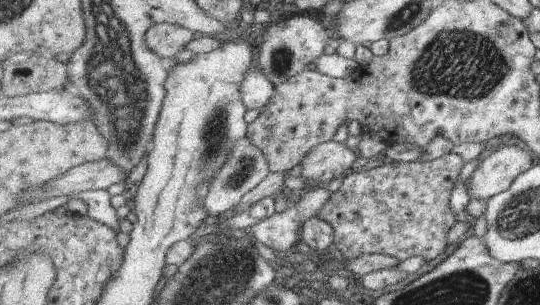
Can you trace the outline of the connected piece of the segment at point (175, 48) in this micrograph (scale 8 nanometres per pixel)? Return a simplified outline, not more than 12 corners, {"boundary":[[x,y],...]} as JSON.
{"boundary":[[162,22],[147,33],[147,42],[171,69],[174,57],[197,33]]}

